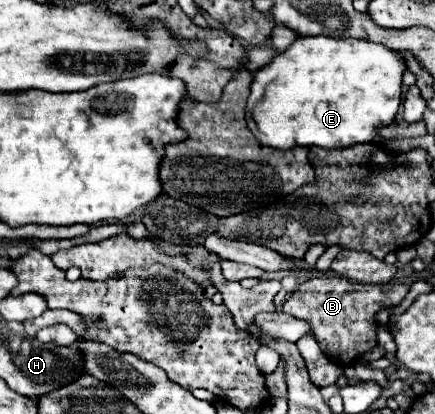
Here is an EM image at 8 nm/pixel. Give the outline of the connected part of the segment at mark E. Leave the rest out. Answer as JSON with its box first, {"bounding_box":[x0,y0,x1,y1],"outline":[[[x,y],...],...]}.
{"bounding_box":[251,37,405,149],"outline":[[[297,37],[283,53],[277,53],[271,63],[263,65],[253,75],[251,89],[263,87],[263,97],[255,103],[251,117],[257,125],[257,139],[261,145],[275,149],[293,147],[321,147],[345,149],[357,143],[375,139],[375,129],[395,121],[401,105],[401,73],[405,61],[383,45],[363,39],[341,37]]]}

